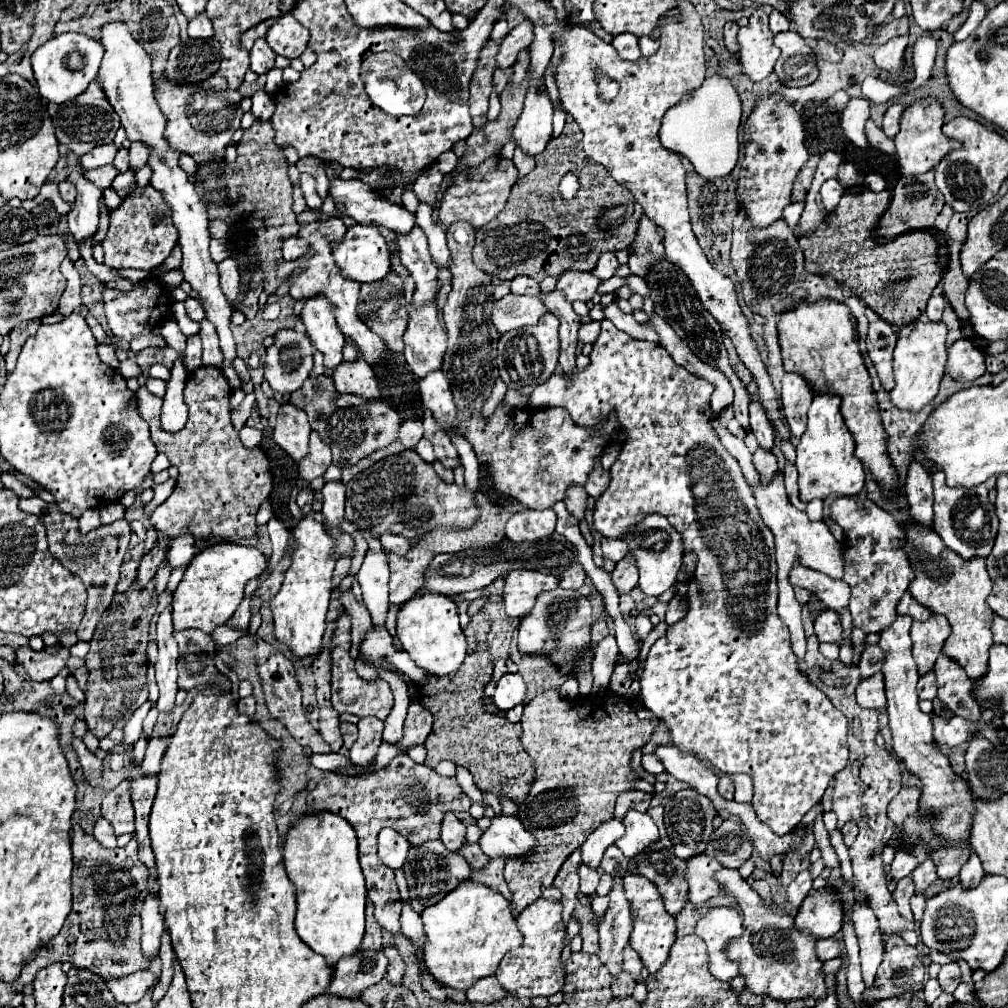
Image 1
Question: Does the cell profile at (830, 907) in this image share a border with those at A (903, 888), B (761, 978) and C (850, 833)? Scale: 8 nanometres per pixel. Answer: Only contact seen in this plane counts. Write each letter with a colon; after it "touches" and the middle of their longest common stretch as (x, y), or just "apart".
A: apart
B: touches (803, 931)
C: apart

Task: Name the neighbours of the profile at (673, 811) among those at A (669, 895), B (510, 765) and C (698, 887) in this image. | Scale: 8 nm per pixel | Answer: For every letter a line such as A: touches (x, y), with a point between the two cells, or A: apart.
A: touches (677, 855)
B: apart
C: touches (693, 855)

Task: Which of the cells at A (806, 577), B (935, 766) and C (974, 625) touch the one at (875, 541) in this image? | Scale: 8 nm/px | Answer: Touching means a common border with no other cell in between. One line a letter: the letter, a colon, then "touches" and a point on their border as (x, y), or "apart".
A: touches (850, 591)
B: touches (889, 625)
C: touches (907, 555)

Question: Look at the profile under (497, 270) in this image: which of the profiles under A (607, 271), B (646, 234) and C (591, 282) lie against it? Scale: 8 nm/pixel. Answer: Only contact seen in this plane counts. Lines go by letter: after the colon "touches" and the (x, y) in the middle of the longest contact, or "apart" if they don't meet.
A: touches (599, 257)
B: touches (635, 231)
C: touches (574, 269)

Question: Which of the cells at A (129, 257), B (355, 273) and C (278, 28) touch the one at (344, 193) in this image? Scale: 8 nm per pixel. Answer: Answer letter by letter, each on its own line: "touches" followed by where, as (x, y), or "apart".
A: apart
B: touches (368, 224)
C: apart

